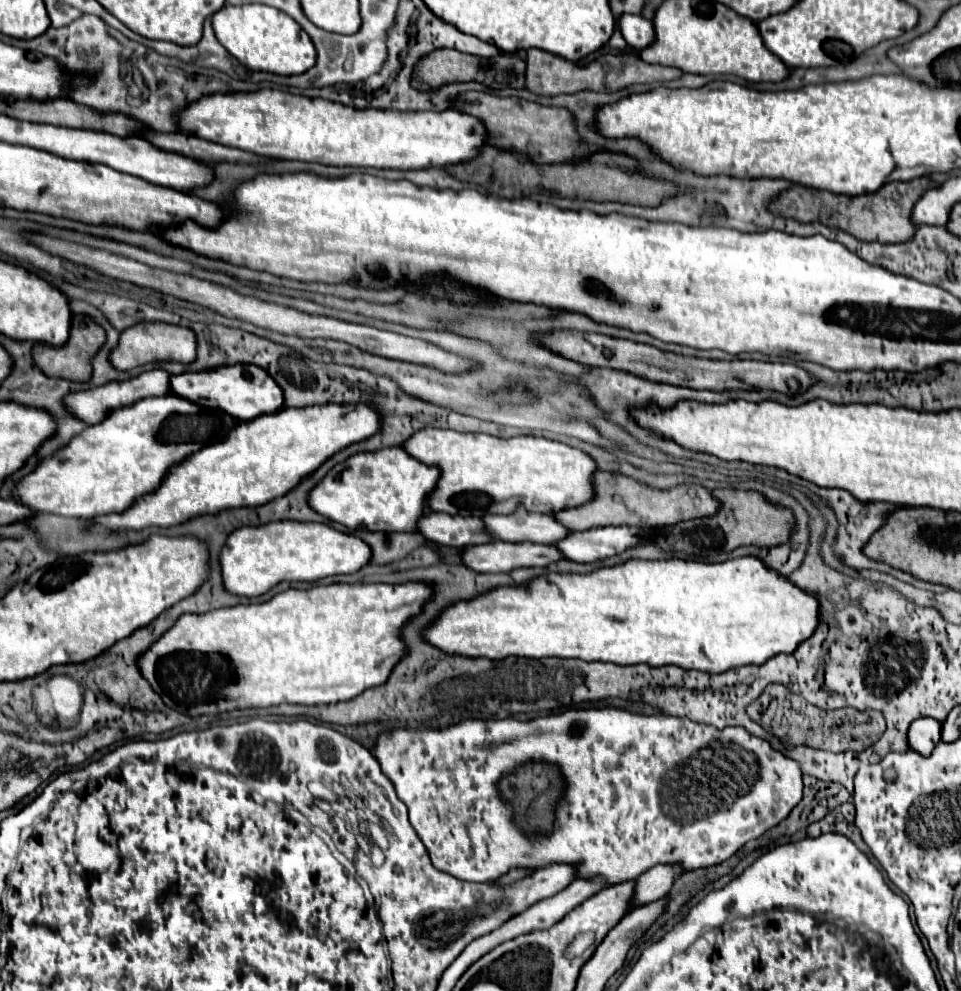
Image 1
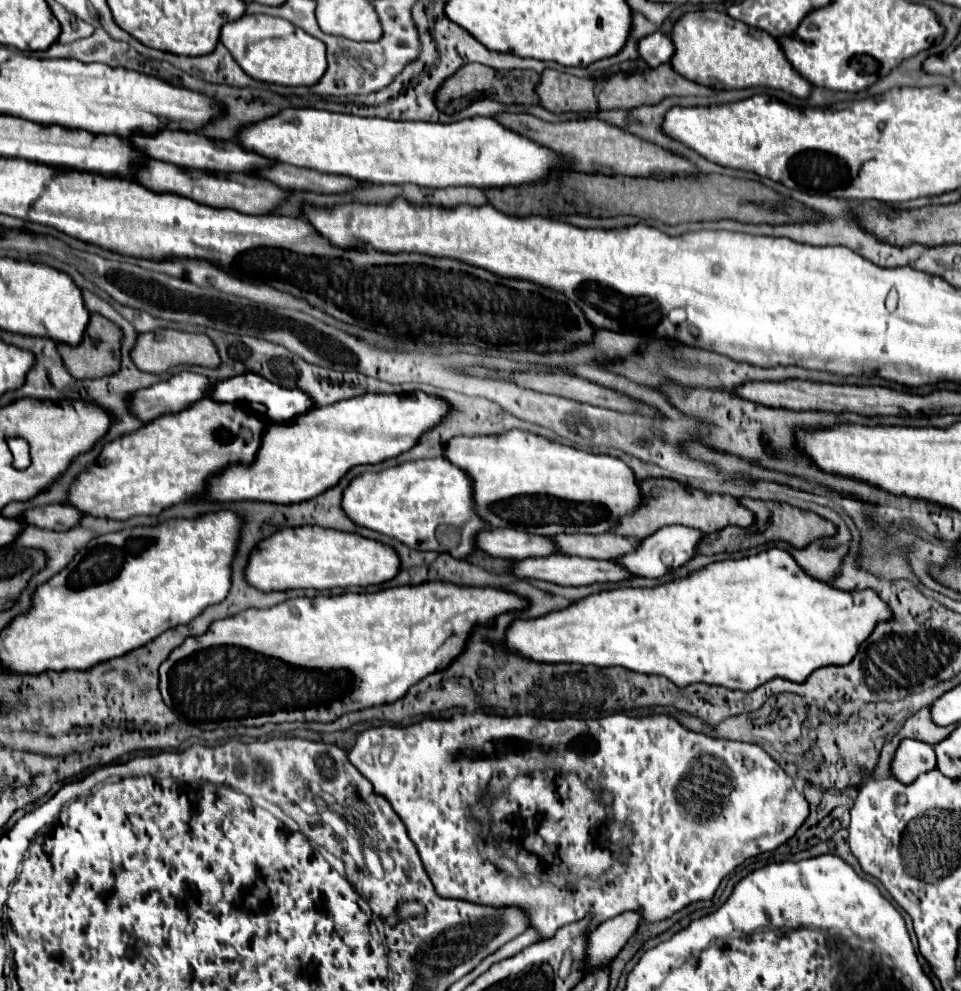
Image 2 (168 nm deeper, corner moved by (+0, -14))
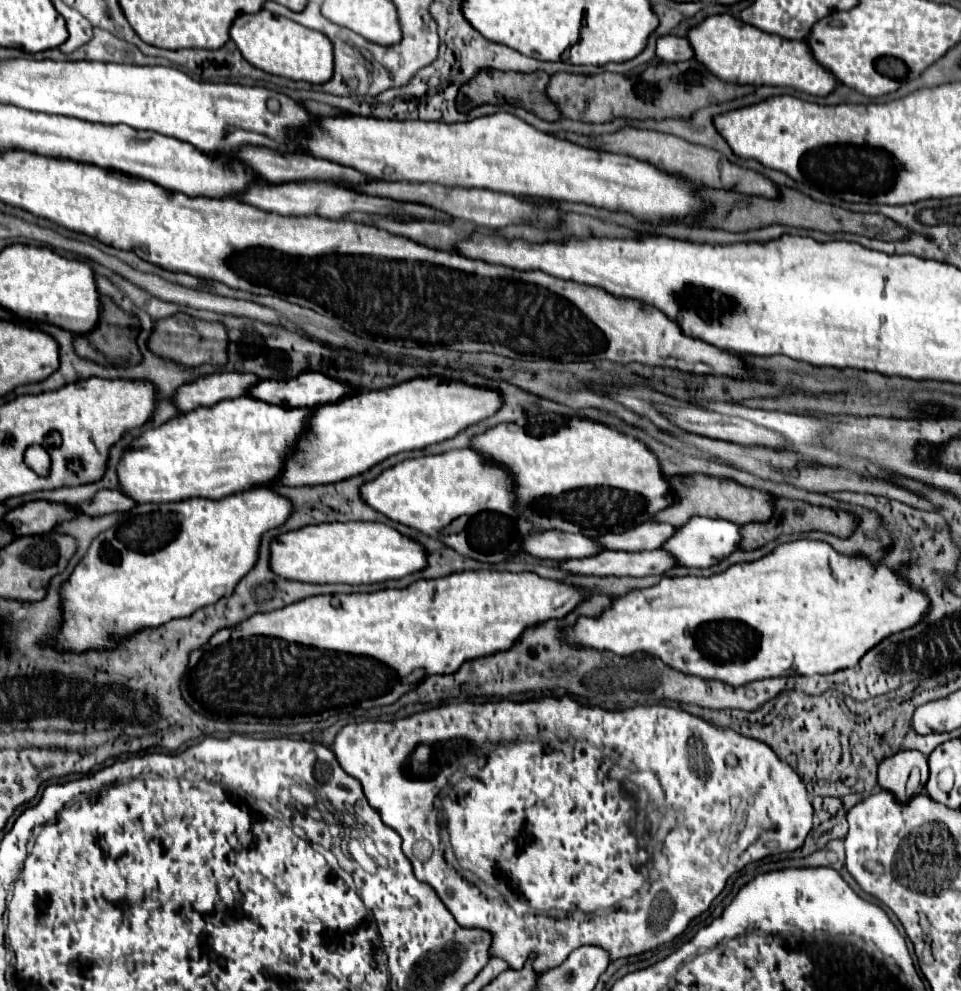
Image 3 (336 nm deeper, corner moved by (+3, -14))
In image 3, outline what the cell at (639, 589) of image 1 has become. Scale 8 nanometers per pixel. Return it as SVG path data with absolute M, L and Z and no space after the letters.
M797 540L791 544L781 544L779 548L775 548L771 554L763 556L761 560L755 562L741 562L741 564L733 564L731 568L727 568L721 574L713 574L709 578L701 578L701 576L681 576L681 578L669 578L663 576L659 584L645 588L645 590L633 590L621 598L617 598L613 602L613 606L603 612L599 618L585 618L581 616L577 620L577 624L573 628L565 628L565 640L569 644L575 646L591 646L591 648L599 648L599 650L611 650L615 654L633 654L633 652L649 652L659 656L667 666L673 666L685 674L703 674L703 678L711 678L711 680L721 680L729 686L743 686L747 682L753 680L763 680L763 678L775 678L775 676L797 676L797 674L831 674L837 670L845 670L851 668L855 662L859 662L871 648L875 648L879 644L879 640L909 630L915 624L919 624L923 620L923 616L929 614L929 606L931 600L927 598L927 594L919 588L913 588L911 582L905 576L899 576L899 572L891 570L887 564L879 564L879 562L871 562L867 556L861 554L853 554L853 556L845 556L839 554L831 544L821 542L821 540Z

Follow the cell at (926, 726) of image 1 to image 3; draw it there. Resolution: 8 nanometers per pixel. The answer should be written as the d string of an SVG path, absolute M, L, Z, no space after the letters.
M901 750L879 764L879 786L895 796L897 802L905 802L905 784L913 768L921 770L921 786L929 778L927 758L915 750Z

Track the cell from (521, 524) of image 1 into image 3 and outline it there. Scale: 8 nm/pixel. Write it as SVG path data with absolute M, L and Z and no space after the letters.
M643 522L623 534L607 534L599 538L599 542L605 546L605 550L655 550L663 546L671 536L675 534L675 528L671 524L663 522Z

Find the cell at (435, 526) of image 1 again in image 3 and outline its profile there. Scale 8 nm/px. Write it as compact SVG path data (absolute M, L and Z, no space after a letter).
M549 530L537 536L529 536L525 550L539 558L553 558L553 560L569 560L569 558L585 558L595 556L603 550L603 546L583 534L567 534L559 530Z

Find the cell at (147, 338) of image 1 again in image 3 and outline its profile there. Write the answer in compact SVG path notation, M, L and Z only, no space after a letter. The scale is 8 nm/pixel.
M177 312L157 322L155 332L149 338L149 348L155 354L163 358L179 360L181 364L187 364L187 366L201 366L205 362L221 364L221 366L227 364L227 344L229 344L229 336L223 322L207 322L207 320L191 318L183 312Z

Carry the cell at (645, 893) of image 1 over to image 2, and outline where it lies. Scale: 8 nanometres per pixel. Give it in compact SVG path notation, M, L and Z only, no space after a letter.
M622 912L622 914L614 916L614 918L602 922L602 924L590 934L590 938L588 938L588 966L586 966L586 970L590 970L592 966L598 966L598 964L602 964L602 962L610 962L610 960L624 948L624 944L628 942L628 938L638 930L640 920L642 920L642 918L640 918L638 912Z

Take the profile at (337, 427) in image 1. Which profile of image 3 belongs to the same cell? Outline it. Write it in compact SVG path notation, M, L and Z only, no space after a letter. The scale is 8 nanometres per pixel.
M417 376L381 390L359 390L351 396L345 396L343 400L315 408L315 414L311 418L311 430L299 440L297 454L287 458L279 484L329 484L331 480L351 478L373 468L375 464L383 462L393 454L405 450L423 450L429 444L455 438L467 426L491 418L501 408L501 404L501 394L493 388L469 386L465 382L445 380L439 376Z

